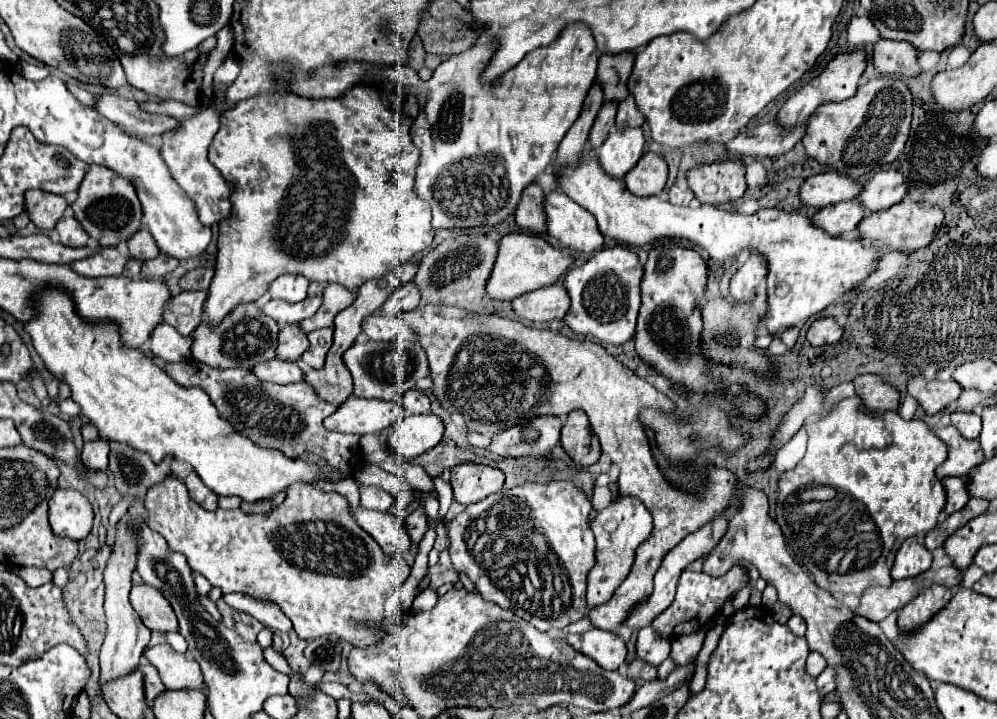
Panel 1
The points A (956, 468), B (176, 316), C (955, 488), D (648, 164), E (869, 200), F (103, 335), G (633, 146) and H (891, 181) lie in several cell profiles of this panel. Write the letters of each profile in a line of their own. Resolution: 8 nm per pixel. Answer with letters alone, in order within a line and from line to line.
A
B
C
D
E H
F
G

